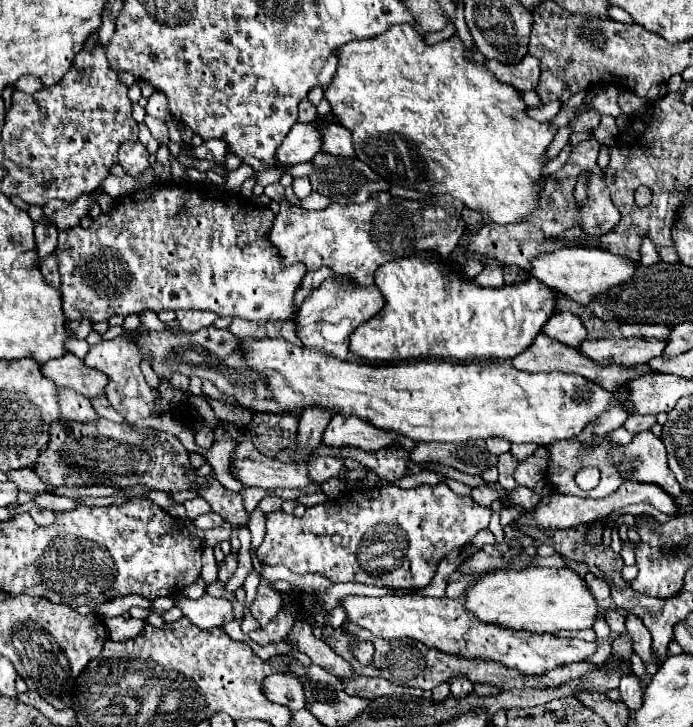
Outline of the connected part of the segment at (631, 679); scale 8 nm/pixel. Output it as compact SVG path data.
M624 674L618 690L620 690L620 700L630 710L636 710L640 706L640 702L642 702L642 686L640 686L640 680L634 674Z

